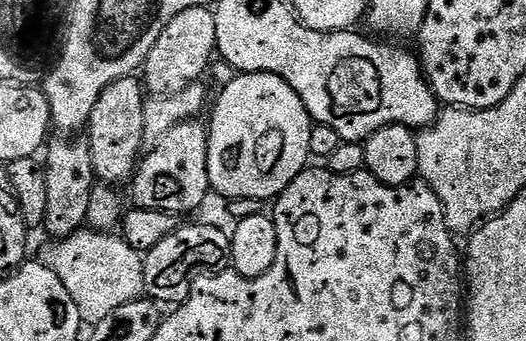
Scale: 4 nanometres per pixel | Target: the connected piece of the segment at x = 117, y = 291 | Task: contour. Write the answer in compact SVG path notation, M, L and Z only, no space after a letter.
M83 228L52 243L54 244L43 250L40 262L52 269L64 283L80 310L83 323L96 325L108 318L113 310L139 299L145 293L145 259L134 247L128 246L121 235Z

